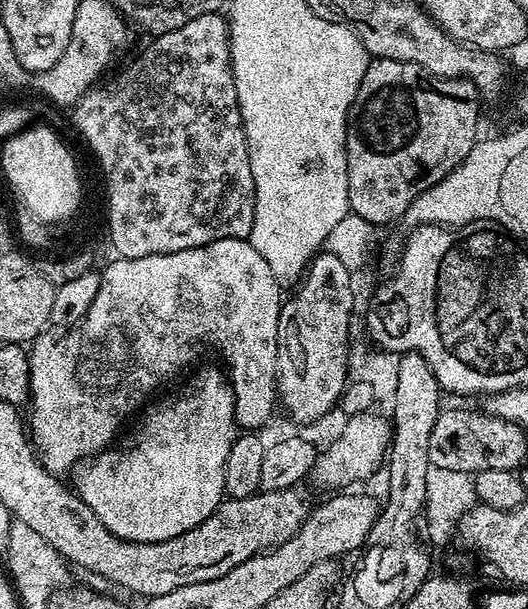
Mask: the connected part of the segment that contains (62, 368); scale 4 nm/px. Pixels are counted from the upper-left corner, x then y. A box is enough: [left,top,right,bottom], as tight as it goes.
[29,237,285,475]

